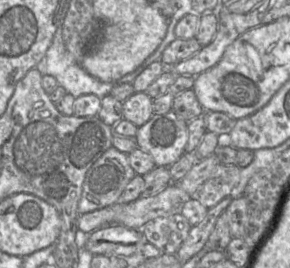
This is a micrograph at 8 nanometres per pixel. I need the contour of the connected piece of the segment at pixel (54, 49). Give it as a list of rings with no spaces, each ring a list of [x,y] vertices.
[[[60,19],[57,30],[48,48],[46,59],[46,74],[54,77],[58,86],[62,86],[68,94],[77,98],[81,95],[94,94],[98,97],[109,95],[111,90],[121,84],[131,83],[141,70],[133,71],[115,81],[101,82],[89,75],[80,64],[75,62],[65,48],[62,26],[64,20]]]

